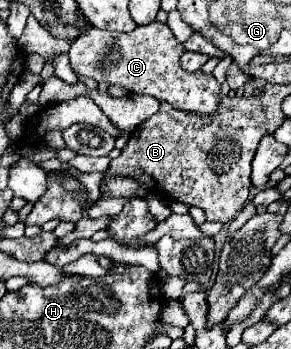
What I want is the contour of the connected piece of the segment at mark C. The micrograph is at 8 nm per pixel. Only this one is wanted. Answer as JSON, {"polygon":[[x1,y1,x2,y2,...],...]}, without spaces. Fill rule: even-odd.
{"polygon":[[156,20,146,26,136,26,136,30,128,34,90,28,84,36,76,38,70,44,68,56,72,70,80,76,94,78,96,82,106,80,108,84,124,86,132,94,148,94,158,100,166,100,168,104,184,112,212,116,218,110,220,84,212,74,182,70,180,66,182,50,184,46,174,38,172,30],[210,102,216,102,212,104,212,112]]}

